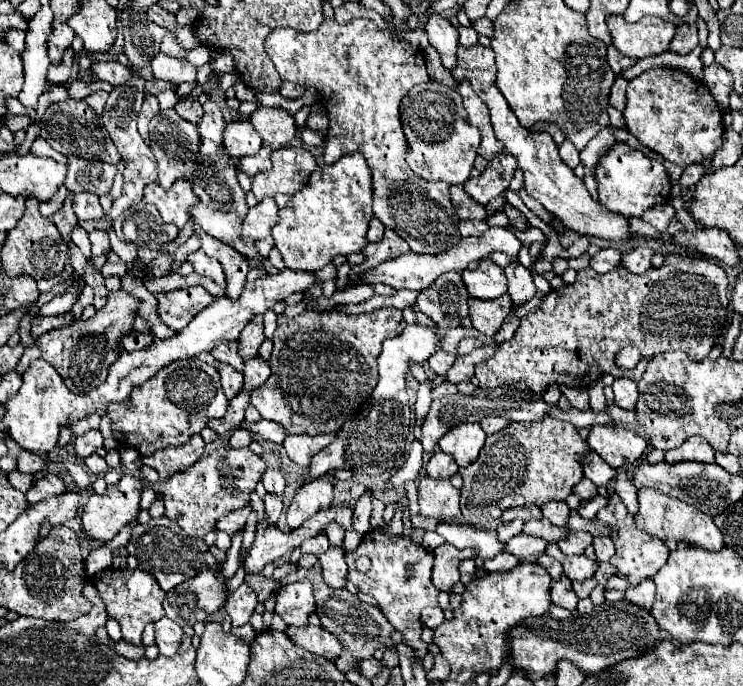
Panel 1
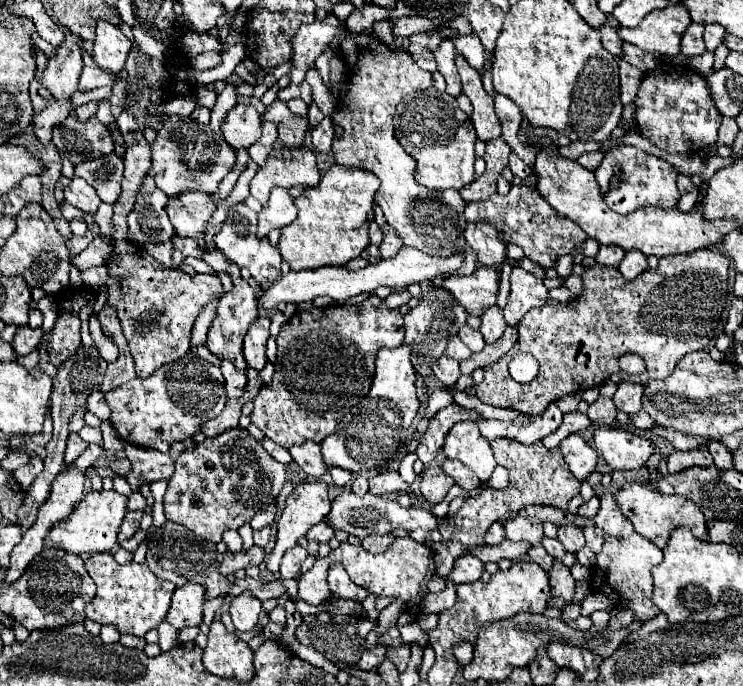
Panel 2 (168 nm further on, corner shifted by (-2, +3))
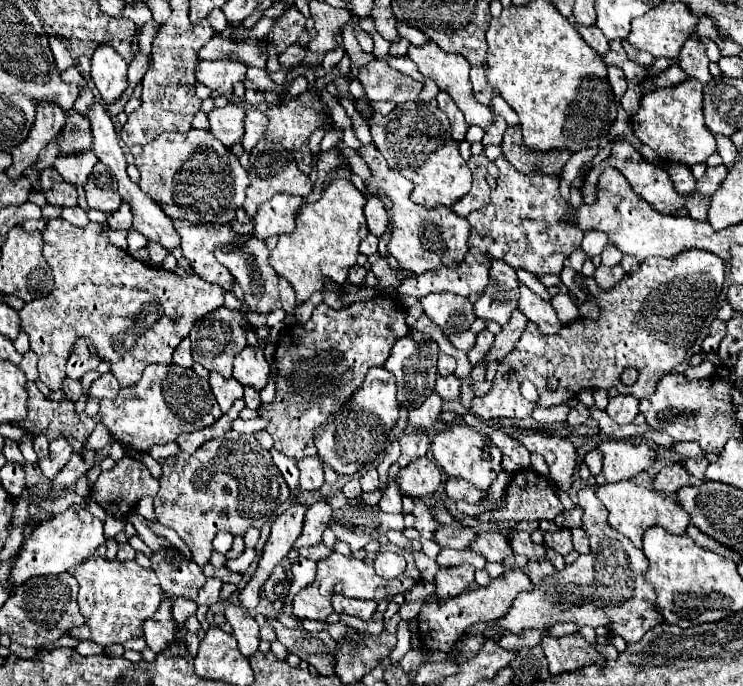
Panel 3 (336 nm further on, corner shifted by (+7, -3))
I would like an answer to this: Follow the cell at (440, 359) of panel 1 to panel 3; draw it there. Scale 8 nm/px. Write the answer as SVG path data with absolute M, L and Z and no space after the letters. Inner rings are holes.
M438 374L434 390L442 400L454 400L460 394L460 382L458 382L458 378L454 374L450 374L450 376L440 376Z

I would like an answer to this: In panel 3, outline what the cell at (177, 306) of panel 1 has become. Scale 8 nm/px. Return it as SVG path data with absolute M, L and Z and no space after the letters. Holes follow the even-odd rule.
M54 218L44 230L44 258L54 274L54 290L44 298L24 304L18 314L22 320L22 330L30 336L30 350L38 356L40 380L50 390L60 390L68 354L80 336L90 338L98 350L98 356L112 364L112 372L120 386L132 386L140 380L148 364L170 364L174 350L188 336L194 322L204 314L224 306L224 290L218 284L206 282L198 274L178 276L164 268L144 264L132 258L128 252L112 246L102 236L104 228L106 224L92 222L86 228L76 228L64 218Z

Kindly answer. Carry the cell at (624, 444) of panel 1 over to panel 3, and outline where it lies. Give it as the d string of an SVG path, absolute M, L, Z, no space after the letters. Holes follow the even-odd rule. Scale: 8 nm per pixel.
M626 440L600 442L602 452L602 474L606 482L630 480L638 472L650 468L656 460L656 452L648 444L634 444Z

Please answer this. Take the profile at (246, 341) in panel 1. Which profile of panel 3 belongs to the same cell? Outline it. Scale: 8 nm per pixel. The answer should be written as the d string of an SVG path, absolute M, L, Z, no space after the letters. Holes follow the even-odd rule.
M264 344L246 346L234 358L234 378L242 386L254 386L262 390L268 382L268 362L264 358Z

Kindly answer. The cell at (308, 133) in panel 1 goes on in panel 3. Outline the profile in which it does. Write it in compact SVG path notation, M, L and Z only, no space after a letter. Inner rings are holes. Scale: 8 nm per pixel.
M336 130L336 132L326 132L326 136L324 136L322 142L320 142L320 150L322 150L322 152L332 150L332 148L338 144L340 138L342 138L342 132L340 132L340 130Z

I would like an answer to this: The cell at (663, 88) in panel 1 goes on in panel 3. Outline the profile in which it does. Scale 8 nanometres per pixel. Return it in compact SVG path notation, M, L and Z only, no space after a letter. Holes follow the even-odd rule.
M692 78L672 88L656 88L642 94L640 108L632 116L632 130L642 144L650 146L660 158L668 162L692 166L706 162L706 158L716 152L714 136L706 128L702 116L702 84Z

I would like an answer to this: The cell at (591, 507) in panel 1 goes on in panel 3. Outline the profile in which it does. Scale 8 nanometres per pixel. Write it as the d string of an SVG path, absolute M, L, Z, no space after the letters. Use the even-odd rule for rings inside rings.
M574 506L572 510L560 514L560 518L556 518L554 522L564 528L578 528L578 526L582 526L582 514L584 514L584 510L580 510L580 506Z

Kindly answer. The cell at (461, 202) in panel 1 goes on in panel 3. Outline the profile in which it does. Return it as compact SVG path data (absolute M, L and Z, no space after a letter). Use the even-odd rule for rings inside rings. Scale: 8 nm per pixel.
M504 156L496 158L494 164L500 170L498 186L492 190L490 202L468 214L472 226L468 238L468 264L482 264L488 270L490 260L504 260L514 268L524 268L534 276L560 274L568 256L580 248L584 232L578 226L566 224L568 202L558 192L560 178L556 174L522 174Z

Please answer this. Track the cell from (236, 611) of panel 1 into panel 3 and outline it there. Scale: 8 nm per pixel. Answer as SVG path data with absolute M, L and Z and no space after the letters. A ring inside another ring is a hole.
M230 604L226 610L224 610L224 616L226 620L230 622L232 626L232 634L236 636L238 640L238 648L240 652L248 658L250 654L256 652L258 648L258 642L260 642L260 636L258 636L258 624L254 620L254 616L242 608L242 606L236 606L236 604Z

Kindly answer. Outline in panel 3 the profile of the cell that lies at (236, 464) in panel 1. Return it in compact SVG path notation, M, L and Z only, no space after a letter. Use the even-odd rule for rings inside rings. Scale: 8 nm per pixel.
M230 430L222 438L200 446L196 454L182 452L162 462L160 492L154 498L154 512L160 524L178 532L194 560L204 566L210 560L212 540L218 530L244 536L250 526L262 528L288 496L290 488L274 466L270 452L264 450L254 436Z

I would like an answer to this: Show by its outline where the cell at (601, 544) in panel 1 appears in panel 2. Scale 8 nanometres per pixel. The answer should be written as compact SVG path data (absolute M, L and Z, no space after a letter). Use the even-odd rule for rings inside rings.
M585 526L583 528L583 536L587 540L587 546L593 552L601 552L601 546L603 546L603 532L601 532L601 528L597 528L597 526Z

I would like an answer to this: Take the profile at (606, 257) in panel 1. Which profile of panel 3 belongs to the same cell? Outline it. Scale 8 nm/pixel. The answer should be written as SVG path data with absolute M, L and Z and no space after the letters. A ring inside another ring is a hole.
M608 244L608 246L602 250L600 258L602 258L602 264L604 264L604 266L616 266L616 264L620 264L620 260L622 260L622 252L620 252L616 246Z

